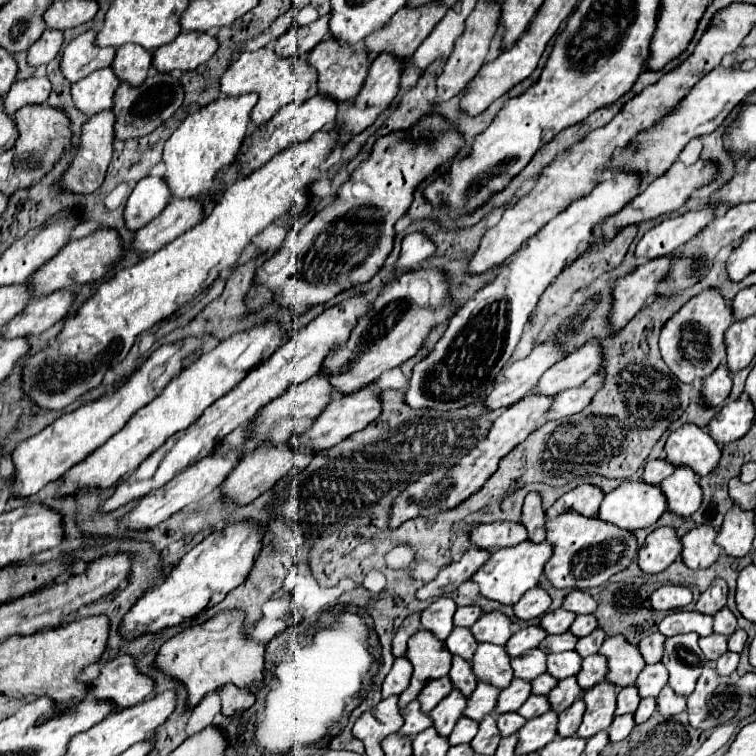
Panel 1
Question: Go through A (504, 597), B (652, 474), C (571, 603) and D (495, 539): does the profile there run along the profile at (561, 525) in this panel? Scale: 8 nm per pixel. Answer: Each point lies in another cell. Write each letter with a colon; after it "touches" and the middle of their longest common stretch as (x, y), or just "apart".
A: touches (549, 555)
B: apart
C: touches (578, 589)
D: apart

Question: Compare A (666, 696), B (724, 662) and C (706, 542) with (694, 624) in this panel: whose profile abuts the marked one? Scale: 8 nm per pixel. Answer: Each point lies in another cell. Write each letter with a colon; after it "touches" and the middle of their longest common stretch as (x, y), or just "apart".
A: apart
B: apart
C: apart

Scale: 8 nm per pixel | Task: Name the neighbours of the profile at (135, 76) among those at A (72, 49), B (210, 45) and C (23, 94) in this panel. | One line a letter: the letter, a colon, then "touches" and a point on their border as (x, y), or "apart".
A: touches (113, 58)
B: touches (151, 61)
C: apart

